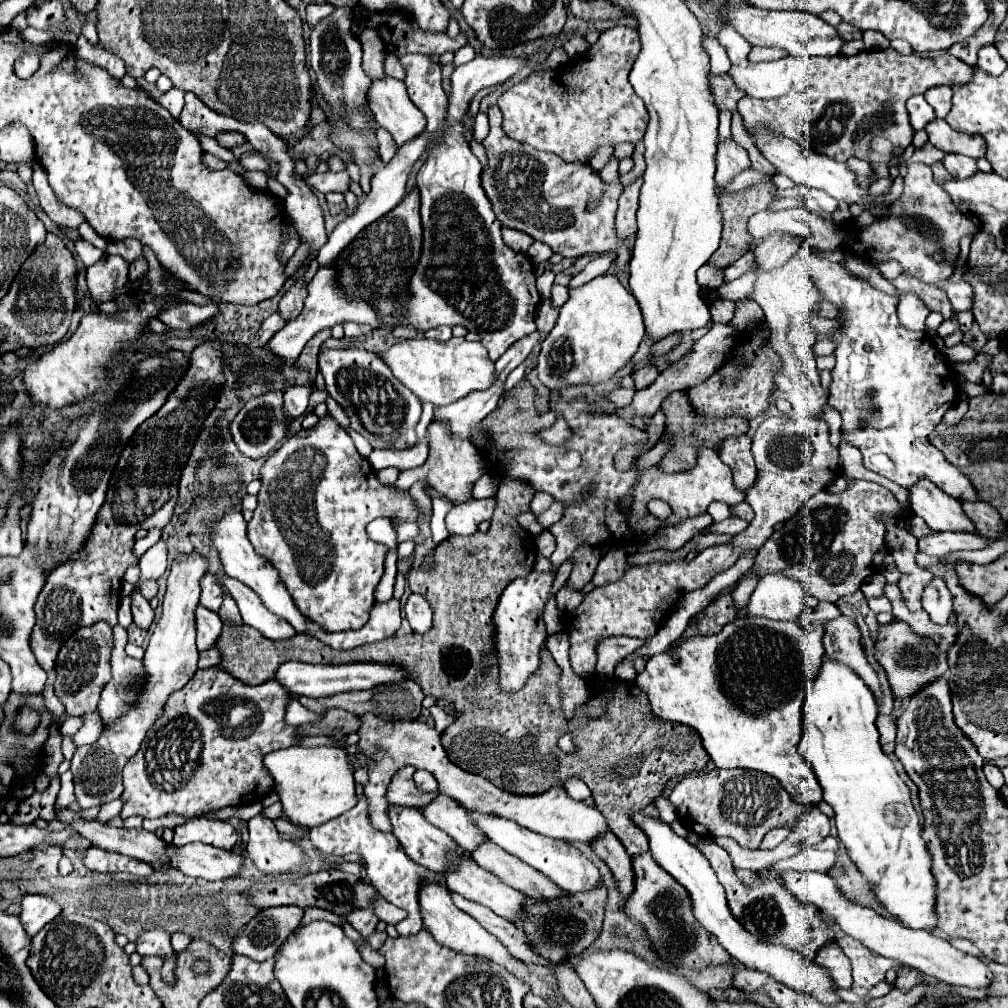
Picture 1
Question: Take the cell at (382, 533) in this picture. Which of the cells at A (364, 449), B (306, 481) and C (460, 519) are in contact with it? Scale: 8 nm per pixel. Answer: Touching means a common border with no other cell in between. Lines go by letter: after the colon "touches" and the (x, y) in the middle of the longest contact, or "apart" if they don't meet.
A: apart
B: touches (372, 538)
C: apart

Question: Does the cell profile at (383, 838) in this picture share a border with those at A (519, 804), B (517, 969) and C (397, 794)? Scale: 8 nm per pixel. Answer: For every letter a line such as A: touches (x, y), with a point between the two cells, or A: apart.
A: touches (370, 816)
B: touches (417, 898)
C: apart

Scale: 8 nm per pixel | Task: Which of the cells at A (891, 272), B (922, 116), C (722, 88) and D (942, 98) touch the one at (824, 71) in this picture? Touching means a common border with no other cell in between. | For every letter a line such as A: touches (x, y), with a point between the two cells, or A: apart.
A: apart
B: touches (908, 112)
C: touches (739, 100)
D: touches (936, 86)

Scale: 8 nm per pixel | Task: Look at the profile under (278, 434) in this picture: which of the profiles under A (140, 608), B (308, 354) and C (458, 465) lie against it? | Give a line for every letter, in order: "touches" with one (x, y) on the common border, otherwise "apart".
A: apart
B: apart
C: apart

